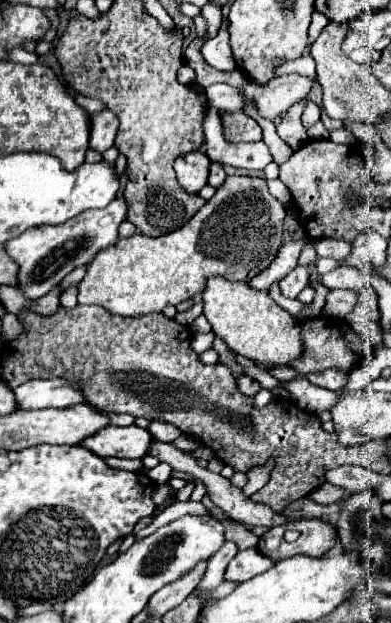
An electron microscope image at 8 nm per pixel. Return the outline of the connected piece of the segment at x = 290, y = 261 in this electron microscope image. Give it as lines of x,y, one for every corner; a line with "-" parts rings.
308,238
284,240
284,244
280,246
274,262
264,272
260,272
258,276
254,276
250,280
252,288
256,288
256,290
268,290
272,282
280,282
282,278
286,277
292,268
296,268
298,256
300,256
302,248
306,246
306,242
308,242

